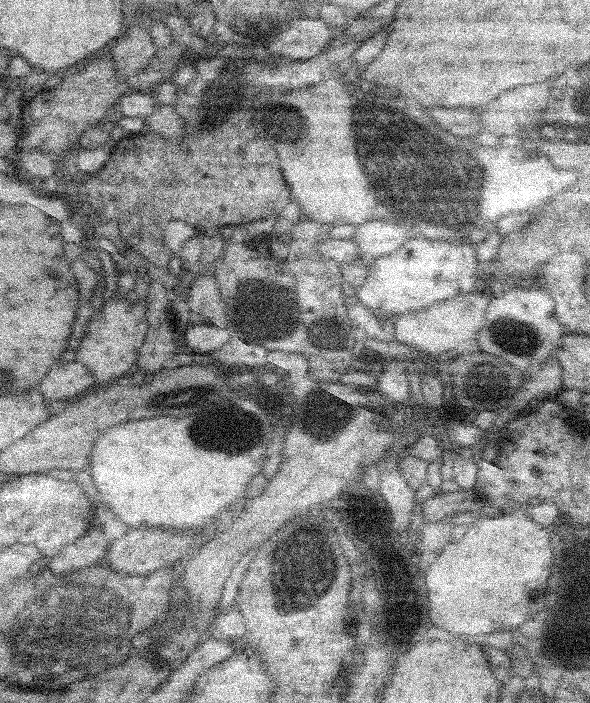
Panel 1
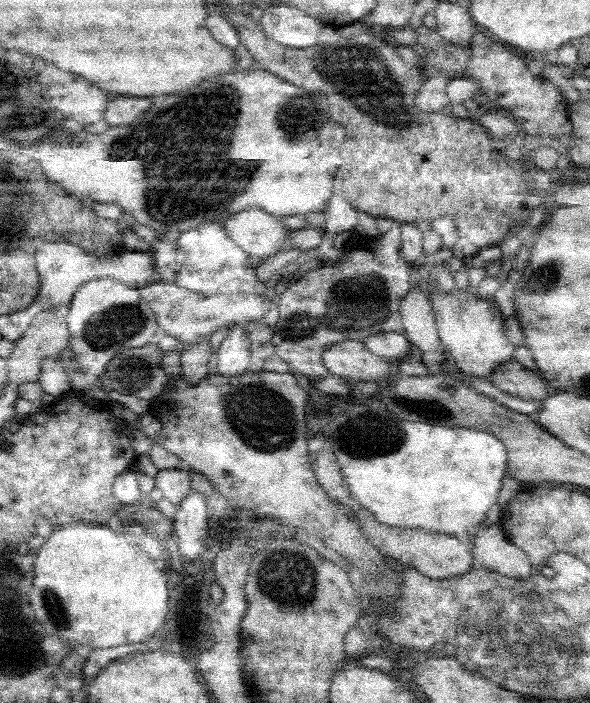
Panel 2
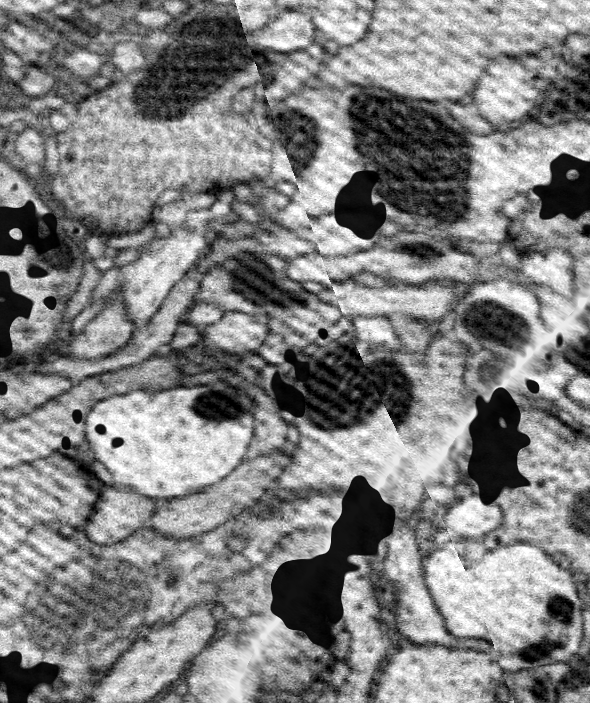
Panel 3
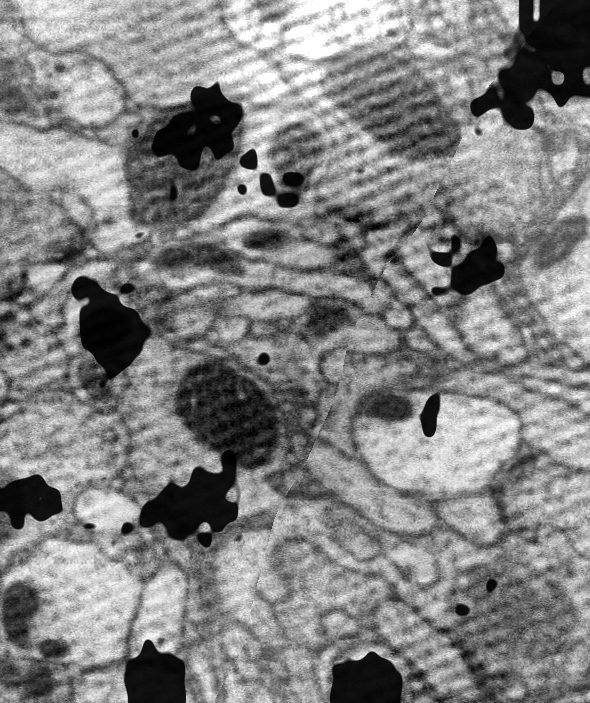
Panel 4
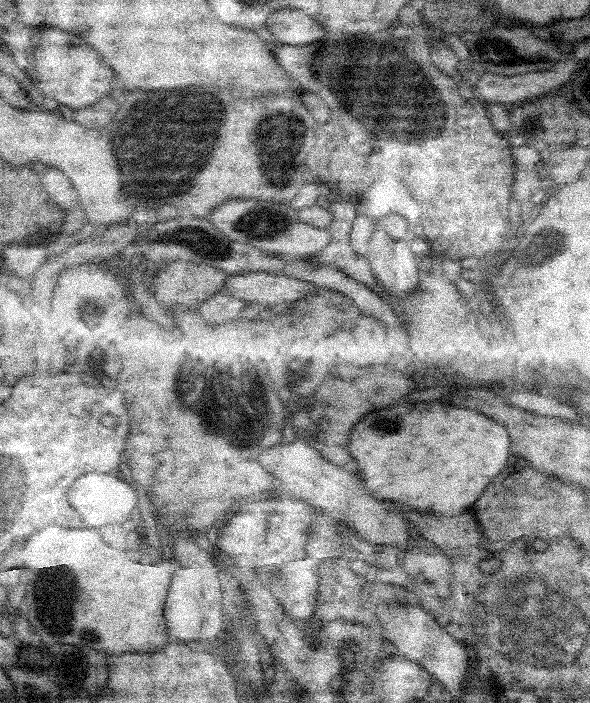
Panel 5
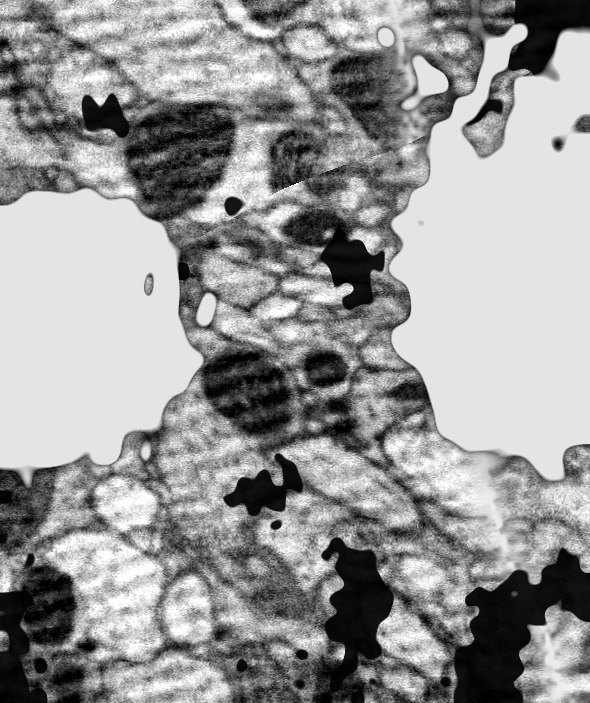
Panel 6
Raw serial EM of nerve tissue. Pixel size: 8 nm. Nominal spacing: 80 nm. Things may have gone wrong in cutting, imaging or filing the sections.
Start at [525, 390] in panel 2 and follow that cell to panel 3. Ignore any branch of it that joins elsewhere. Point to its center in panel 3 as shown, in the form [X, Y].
[109, 331]

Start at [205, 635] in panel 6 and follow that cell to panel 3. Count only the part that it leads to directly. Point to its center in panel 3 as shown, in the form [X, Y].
[417, 617]

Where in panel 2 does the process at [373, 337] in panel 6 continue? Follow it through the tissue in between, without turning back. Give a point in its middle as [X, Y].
[350, 358]

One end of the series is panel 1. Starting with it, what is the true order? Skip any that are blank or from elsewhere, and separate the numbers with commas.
1, 2, 3, 4, 5, 6

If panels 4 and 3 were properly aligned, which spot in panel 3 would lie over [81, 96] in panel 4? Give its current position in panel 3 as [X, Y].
[512, 86]

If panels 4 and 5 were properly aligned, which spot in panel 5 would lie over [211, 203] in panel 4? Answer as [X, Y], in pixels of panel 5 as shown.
[194, 188]

